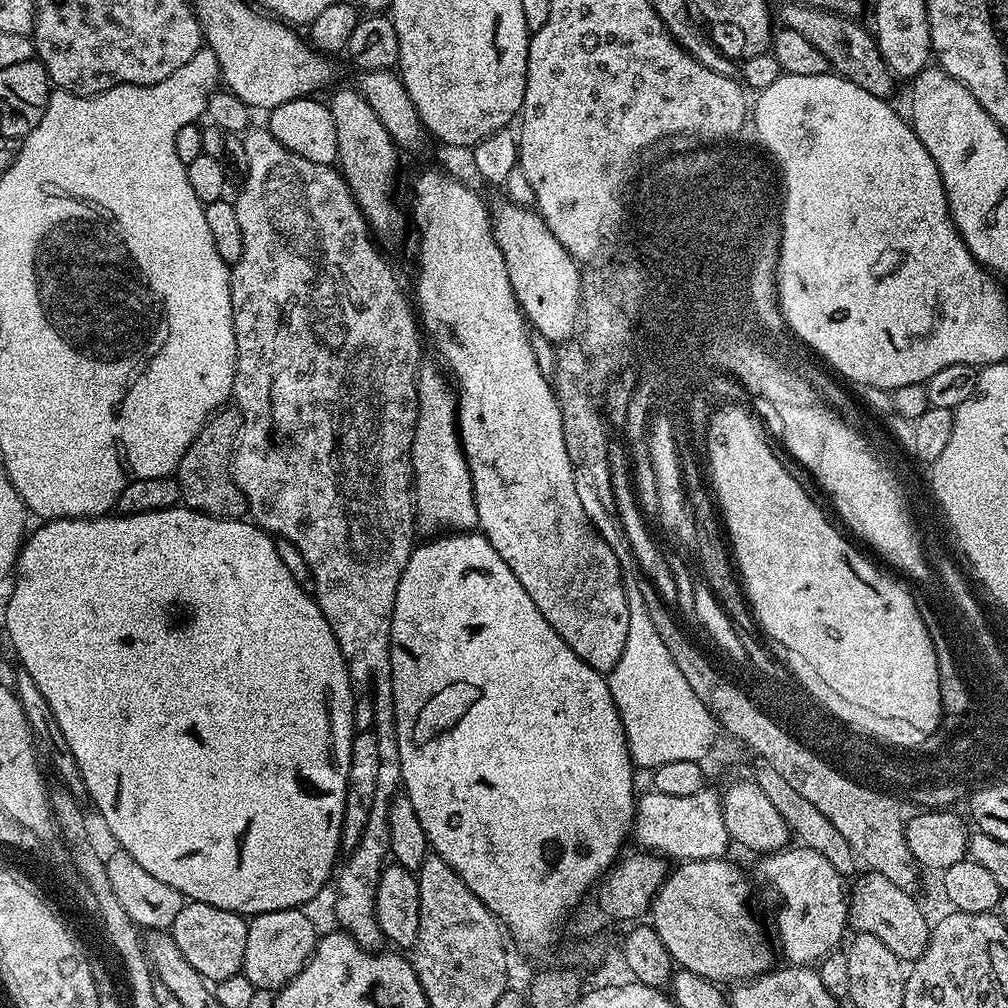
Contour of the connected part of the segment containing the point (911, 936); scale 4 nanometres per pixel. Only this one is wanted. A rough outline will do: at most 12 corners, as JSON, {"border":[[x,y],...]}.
{"border":[[871,870],[847,897],[856,932],[902,962],[928,948],[930,920],[913,893]]}

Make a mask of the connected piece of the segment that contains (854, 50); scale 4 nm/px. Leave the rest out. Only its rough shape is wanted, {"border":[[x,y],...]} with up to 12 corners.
{"border":[[782,5],[778,20],[829,69],[883,100],[898,84],[853,17]]}

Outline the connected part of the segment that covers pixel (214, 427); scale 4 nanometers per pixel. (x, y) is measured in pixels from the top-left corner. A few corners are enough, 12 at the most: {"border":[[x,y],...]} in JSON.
{"border":[[217,408],[174,473],[183,507],[248,516],[232,477],[242,414]]}

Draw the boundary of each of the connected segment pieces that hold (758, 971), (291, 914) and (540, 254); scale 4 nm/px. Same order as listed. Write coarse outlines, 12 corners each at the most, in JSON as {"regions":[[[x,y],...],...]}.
{"regions":[[[724,859],[673,867],[650,923],[680,968],[743,982],[773,967]],[[307,911],[248,920],[242,974],[257,990],[285,988],[308,965]],[[531,207],[491,209],[525,321],[578,332],[580,267]]]}

